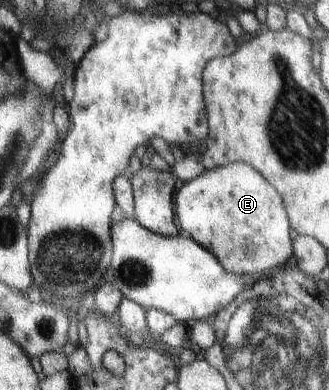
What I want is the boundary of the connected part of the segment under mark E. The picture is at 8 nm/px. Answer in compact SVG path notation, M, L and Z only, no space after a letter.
M247 163L206 169L193 180L183 182L175 204L181 228L210 250L233 274L263 277L269 270L287 266L294 256L293 226L283 197Z

